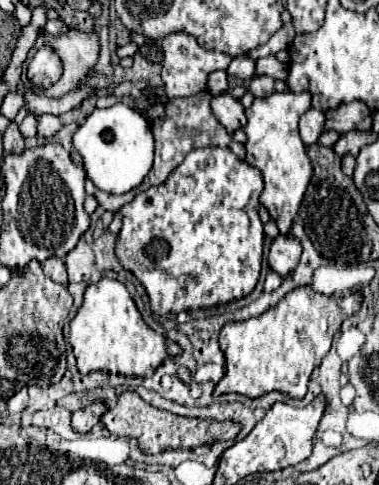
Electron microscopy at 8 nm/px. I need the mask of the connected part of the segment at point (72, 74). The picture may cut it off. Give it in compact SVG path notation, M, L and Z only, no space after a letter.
M69 29L65 35L59 35L59 37L49 35L49 33L41 33L41 35L37 37L37 43L33 45L33 49L29 51L22 65L21 80L31 89L32 85L27 79L27 67L35 55L35 51L37 51L41 45L51 47L51 49L59 55L59 59L61 59L61 63L63 63L63 75L61 75L61 79L59 79L53 87L49 87L49 89L45 89L45 91L36 91L37 93L41 93L41 95L45 93L47 97L55 97L55 99L67 95L67 93L69 93L71 89L75 89L75 87L79 87L79 83L81 83L81 81L85 79L85 75L93 69L93 65L97 63L97 57L99 57L99 37L97 37L97 33L81 33L81 31L75 31L75 29Z

